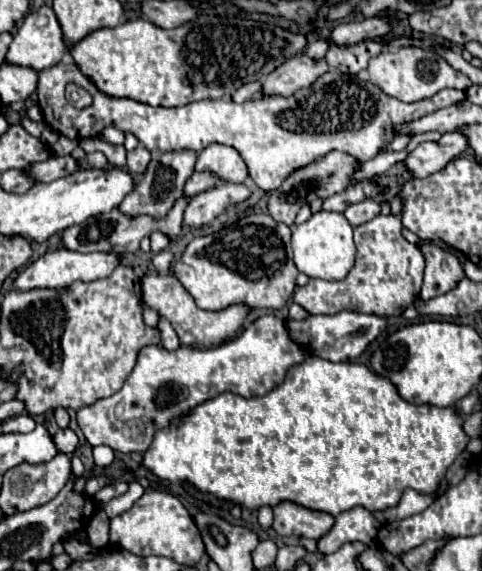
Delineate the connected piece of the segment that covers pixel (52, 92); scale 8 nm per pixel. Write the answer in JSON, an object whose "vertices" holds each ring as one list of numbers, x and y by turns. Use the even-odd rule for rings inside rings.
{"vertices":[[66,54,56,66,38,72,38,98,44,122,58,134,72,140,98,136,106,126,116,126,122,132,134,134,150,152,200,152,214,142,232,146,244,158,258,188,270,192,276,190,292,170,326,156,330,150,342,150,356,156,360,162,372,160,392,142,394,126,410,124,412,120,428,116,440,108,464,102,466,92,448,88,440,90,432,98,406,104,396,98,392,100,392,96,384,94,370,80,360,80,352,74,328,70,312,86,298,90,290,98,270,96,242,104,224,100,200,100,180,108,154,108,132,98,106,96,88,76,80,72,72,56],[68,82,88,90,94,102,88,108,76,110,64,96]]}

